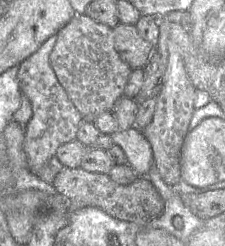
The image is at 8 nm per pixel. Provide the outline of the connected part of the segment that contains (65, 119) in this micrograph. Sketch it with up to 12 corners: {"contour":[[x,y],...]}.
{"contour":[[50,36],[19,65],[32,117],[28,169],[38,175],[76,139],[80,112],[50,64]]}

